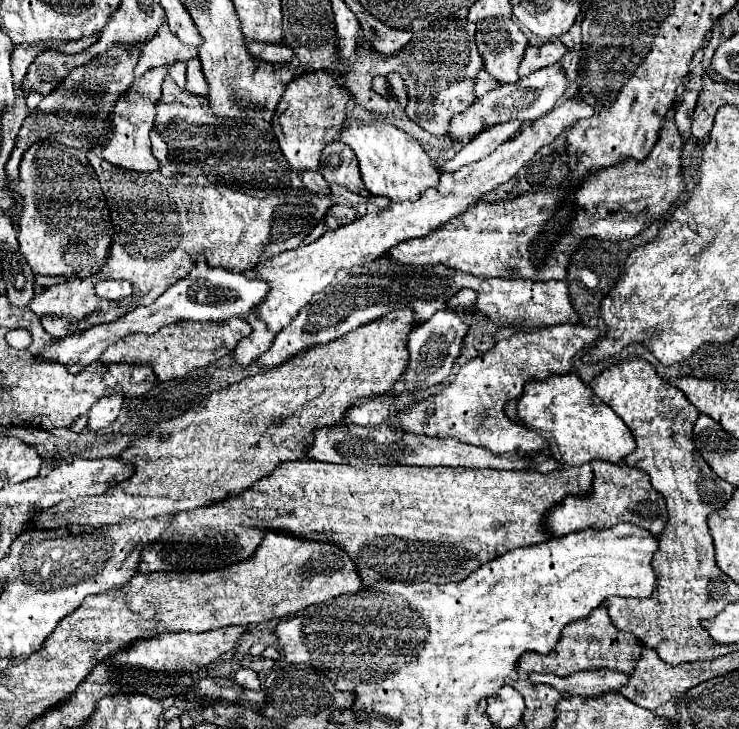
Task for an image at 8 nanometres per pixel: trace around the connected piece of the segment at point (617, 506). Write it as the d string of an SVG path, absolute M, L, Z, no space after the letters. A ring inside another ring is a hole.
M592 461L594 469L594 487L588 497L572 497L568 495L560 505L556 505L550 515L546 517L546 527L552 531L554 537L562 537L574 531L584 529L606 529L618 523L632 523L640 525L654 535L660 535L666 525L666 505L662 495L650 485L650 479L644 471L628 467L628 465L614 465L606 461Z

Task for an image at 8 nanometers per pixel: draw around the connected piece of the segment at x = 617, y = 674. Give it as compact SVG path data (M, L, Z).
M594 669L594 671L578 671L570 677L558 675L540 675L530 673L530 683L546 683L560 691L560 695L582 695L582 697L598 697L606 691L620 691L630 675L622 671L610 669Z

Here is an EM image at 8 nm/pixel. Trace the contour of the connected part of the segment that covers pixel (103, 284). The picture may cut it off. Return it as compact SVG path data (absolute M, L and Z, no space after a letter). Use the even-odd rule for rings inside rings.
M100 281L96 285L96 293L104 299L124 299L132 295L132 283L130 281Z

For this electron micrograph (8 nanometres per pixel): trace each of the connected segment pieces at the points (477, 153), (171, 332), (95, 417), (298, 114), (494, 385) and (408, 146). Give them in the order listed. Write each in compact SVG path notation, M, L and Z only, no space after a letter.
M508 121L504 125L494 125L480 135L476 135L468 145L462 147L460 153L456 153L454 159L444 163L444 171L456 171L462 165L474 163L486 155L490 155L498 145L502 145L508 137L512 137L516 131L520 131L522 121Z
M232 317L228 321L206 321L206 323L194 323L194 321L180 321L162 327L154 335L128 335L120 343L116 343L112 349L118 349L118 357L102 357L104 363L110 361L124 361L132 365L152 365L156 369L156 375L160 381L172 381L180 379L192 369L206 367L212 361L218 361L220 357L228 355L240 339L250 335L250 323L242 317Z
M114 394L110 399L100 399L88 412L86 427L90 431L100 431L100 429L110 427L112 422L120 415L122 403L125 399L120 394Z
M320 69L302 73L286 87L286 93L282 95L272 117L272 129L292 169L318 171L322 149L328 143L332 143L328 137L338 139L340 127L346 118L346 103L350 96L345 85L340 84L341 80L330 69Z
M570 323L546 327L534 333L516 333L498 341L490 351L464 363L454 381L438 395L432 395L424 401L414 401L394 419L404 431L430 437L456 437L460 441L486 447L492 453L530 455L546 451L550 447L548 441L534 429L510 421L504 413L504 407L510 399L522 395L526 381L570 373L574 369L574 357L586 345L594 343L598 335L598 329Z
M348 123L342 131L342 141L356 153L364 187L372 195L388 197L394 203L414 201L422 191L438 183L440 173L420 143L408 133L396 129L392 123Z

